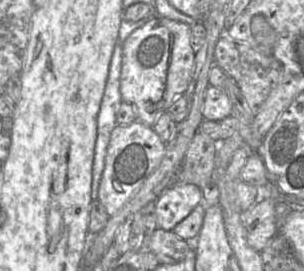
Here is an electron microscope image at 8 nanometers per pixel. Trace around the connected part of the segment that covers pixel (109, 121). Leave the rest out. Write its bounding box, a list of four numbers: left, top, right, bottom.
[91,18,150,199]

